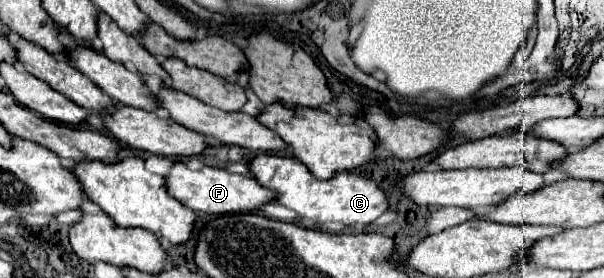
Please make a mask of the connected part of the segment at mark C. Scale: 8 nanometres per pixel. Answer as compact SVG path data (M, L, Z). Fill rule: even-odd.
M261 154L253 158L249 168L259 184L279 194L277 204L295 210L303 220L319 220L321 224L343 222L347 226L367 226L389 210L387 194L373 180L367 180L353 172L339 172L339 176L335 176L333 180L317 180L307 168L303 168L299 160L277 154Z

